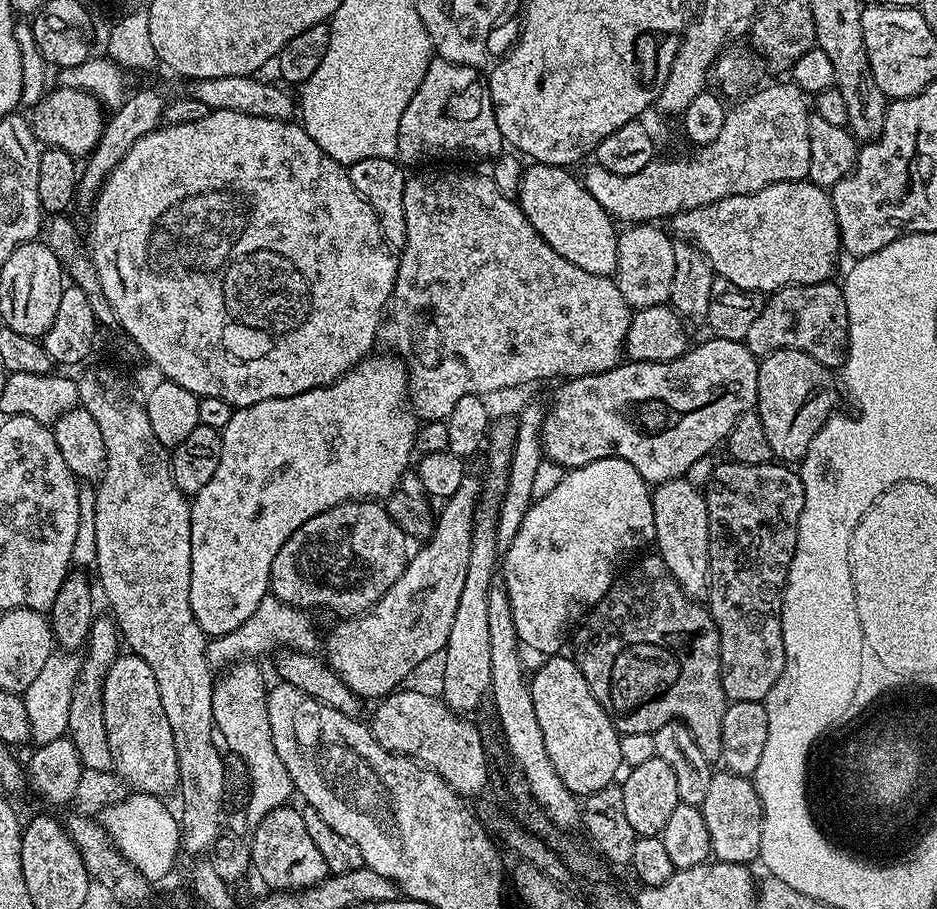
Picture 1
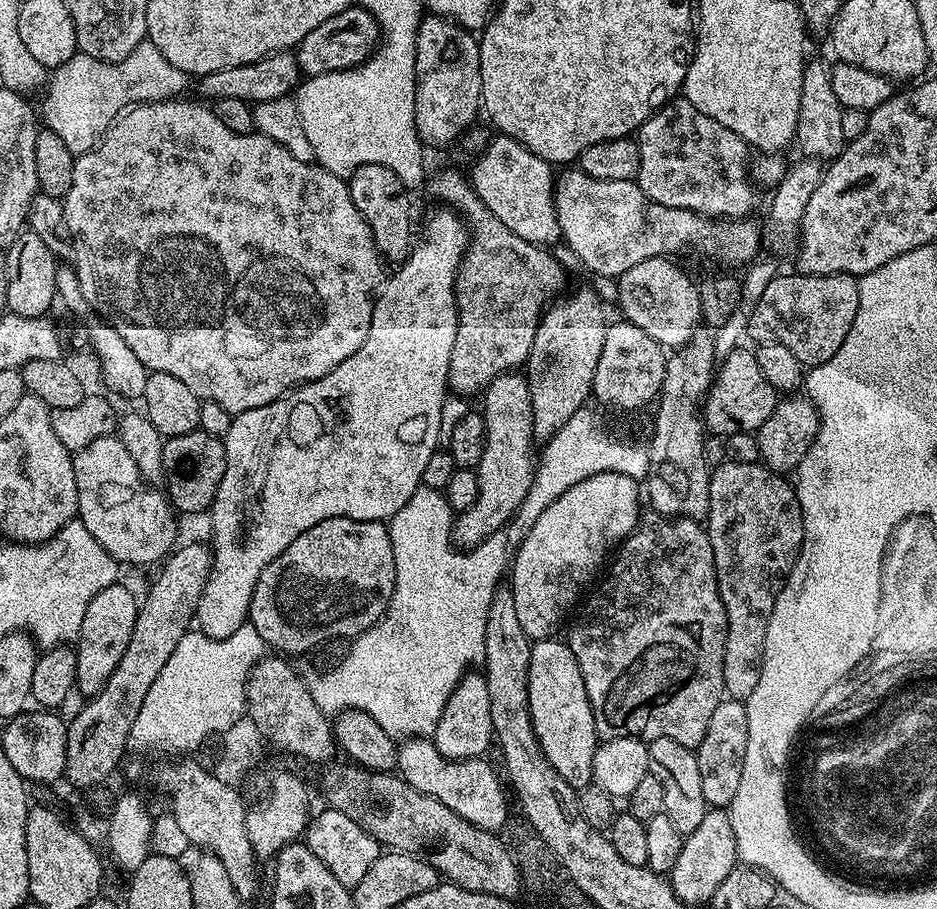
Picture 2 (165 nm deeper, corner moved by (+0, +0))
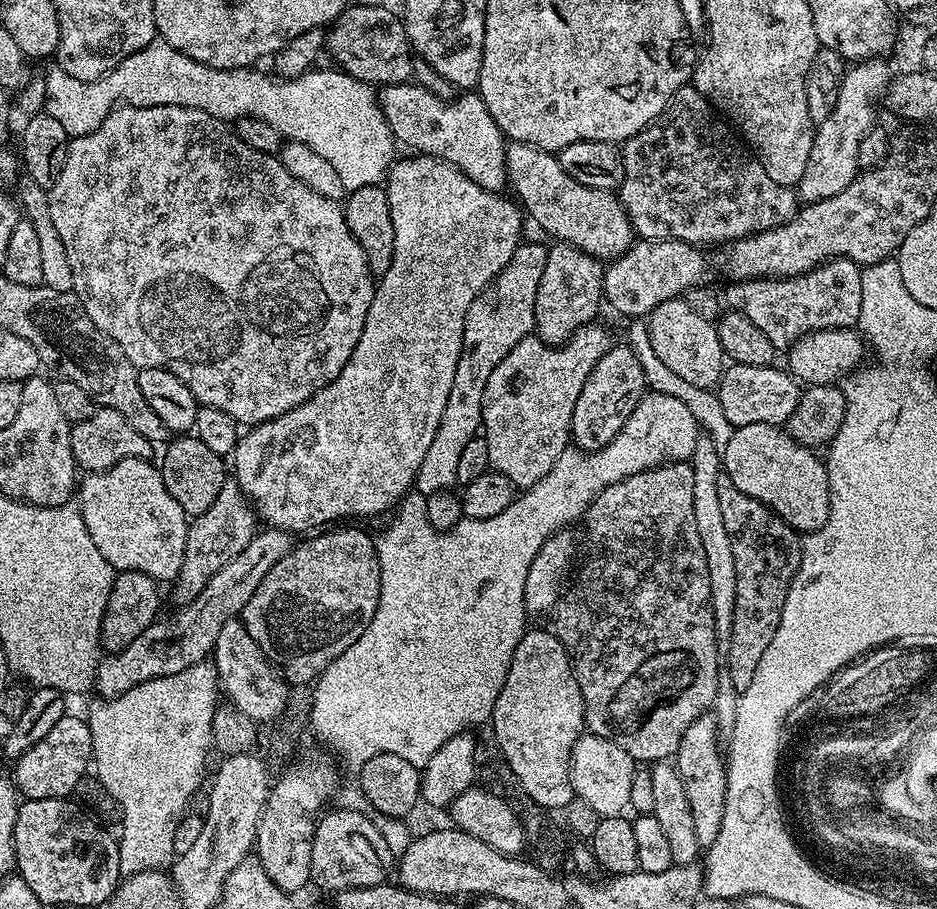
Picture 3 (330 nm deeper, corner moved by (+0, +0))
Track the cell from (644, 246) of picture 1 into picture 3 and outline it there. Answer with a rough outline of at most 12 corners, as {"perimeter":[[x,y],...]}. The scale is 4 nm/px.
{"perimeter":[[683,298],[646,317],[652,352],[692,388],[719,385],[716,324]]}

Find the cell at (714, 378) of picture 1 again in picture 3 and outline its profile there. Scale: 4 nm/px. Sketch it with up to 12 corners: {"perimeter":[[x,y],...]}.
{"perimeter":[[729,363],[720,412],[732,428],[787,425],[802,388],[776,366]]}

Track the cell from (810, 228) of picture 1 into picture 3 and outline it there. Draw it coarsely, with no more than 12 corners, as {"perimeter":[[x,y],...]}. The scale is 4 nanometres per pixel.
{"perimeter":[[509,143],[523,211],[601,262],[634,243],[620,197],[574,182],[559,159]]}

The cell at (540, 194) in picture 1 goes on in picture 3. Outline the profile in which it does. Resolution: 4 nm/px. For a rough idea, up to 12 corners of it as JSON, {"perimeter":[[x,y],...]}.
{"perimeter":[[385,84],[397,145],[450,162],[482,190],[509,183],[506,137],[479,91],[447,104]]}

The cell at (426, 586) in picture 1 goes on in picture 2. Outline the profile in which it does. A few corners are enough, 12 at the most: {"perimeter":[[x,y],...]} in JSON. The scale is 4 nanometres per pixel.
{"perimeter":[[519,371],[484,389],[478,498],[452,539],[478,547],[522,506],[536,472]]}

